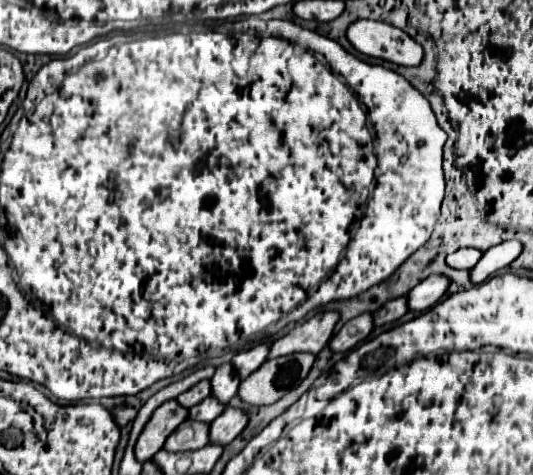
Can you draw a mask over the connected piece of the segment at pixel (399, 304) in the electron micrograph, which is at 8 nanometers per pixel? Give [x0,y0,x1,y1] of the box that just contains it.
[372,296,408,326]

